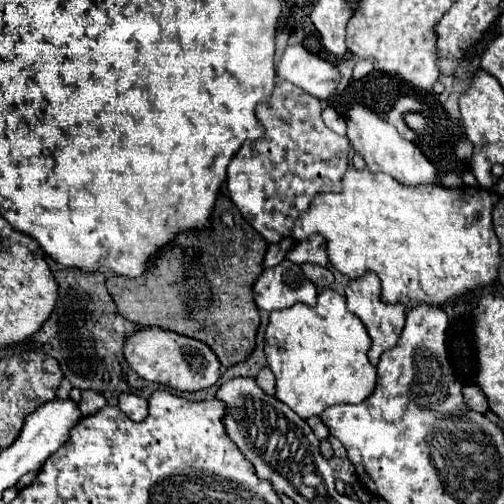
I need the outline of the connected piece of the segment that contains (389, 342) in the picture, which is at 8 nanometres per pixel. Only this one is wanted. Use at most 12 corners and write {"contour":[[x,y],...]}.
{"contour":[[375,273],[349,281],[347,309],[371,337],[373,365],[405,327],[405,305],[383,305]]}

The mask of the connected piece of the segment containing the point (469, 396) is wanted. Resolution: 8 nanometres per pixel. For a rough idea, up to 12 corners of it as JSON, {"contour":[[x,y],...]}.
{"contour":[[475,385],[463,387],[469,409],[485,413],[489,409],[485,395]]}

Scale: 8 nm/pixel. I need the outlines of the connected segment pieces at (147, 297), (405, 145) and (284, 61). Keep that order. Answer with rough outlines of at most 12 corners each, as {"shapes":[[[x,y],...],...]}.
{"shapes":[[[219,193],[141,277],[119,313],[199,339],[221,365],[255,347],[265,239]],[[361,105],[347,137],[369,171],[403,185],[441,185],[437,169],[393,125]],[[289,45],[277,79],[327,99],[339,81],[337,65],[303,45]]]}

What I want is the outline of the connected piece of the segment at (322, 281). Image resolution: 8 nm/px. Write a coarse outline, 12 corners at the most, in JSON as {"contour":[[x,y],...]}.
{"contour":[[313,263],[301,265],[305,277],[317,287],[327,289],[333,273]]}

